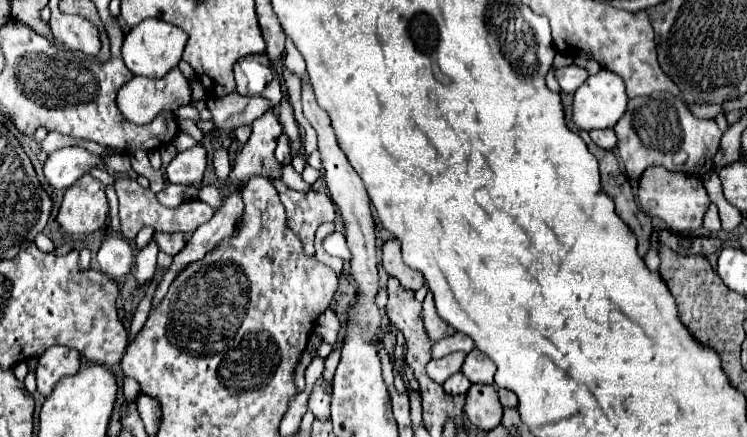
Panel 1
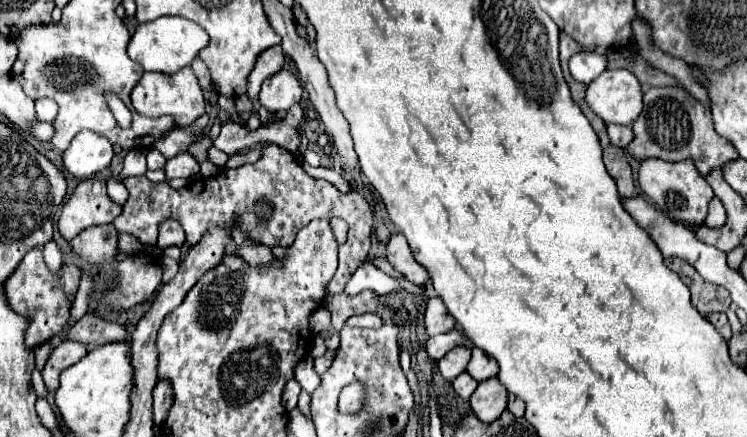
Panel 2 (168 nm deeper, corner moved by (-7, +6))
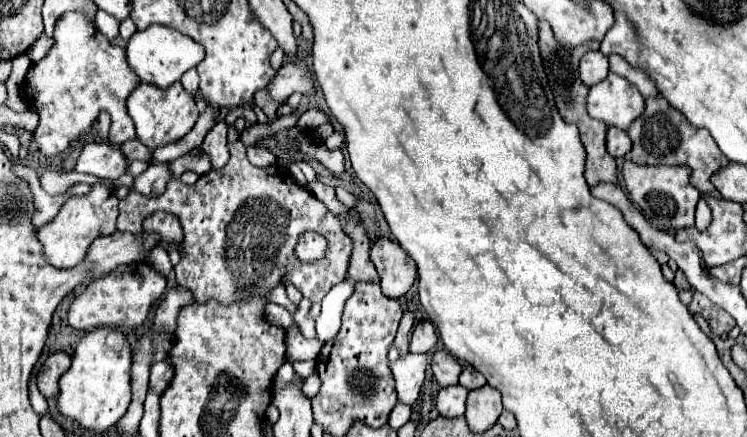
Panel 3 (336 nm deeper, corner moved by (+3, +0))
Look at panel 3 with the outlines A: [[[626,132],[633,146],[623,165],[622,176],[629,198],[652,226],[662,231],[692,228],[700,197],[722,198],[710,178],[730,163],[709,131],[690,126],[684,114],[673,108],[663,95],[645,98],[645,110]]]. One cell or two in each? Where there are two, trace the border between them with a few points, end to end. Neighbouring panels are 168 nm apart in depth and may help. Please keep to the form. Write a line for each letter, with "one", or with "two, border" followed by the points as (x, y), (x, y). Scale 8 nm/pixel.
A: two, border (627, 159), (637, 164), (662, 163), (686, 165), (690, 170), (689, 180), (701, 196)

